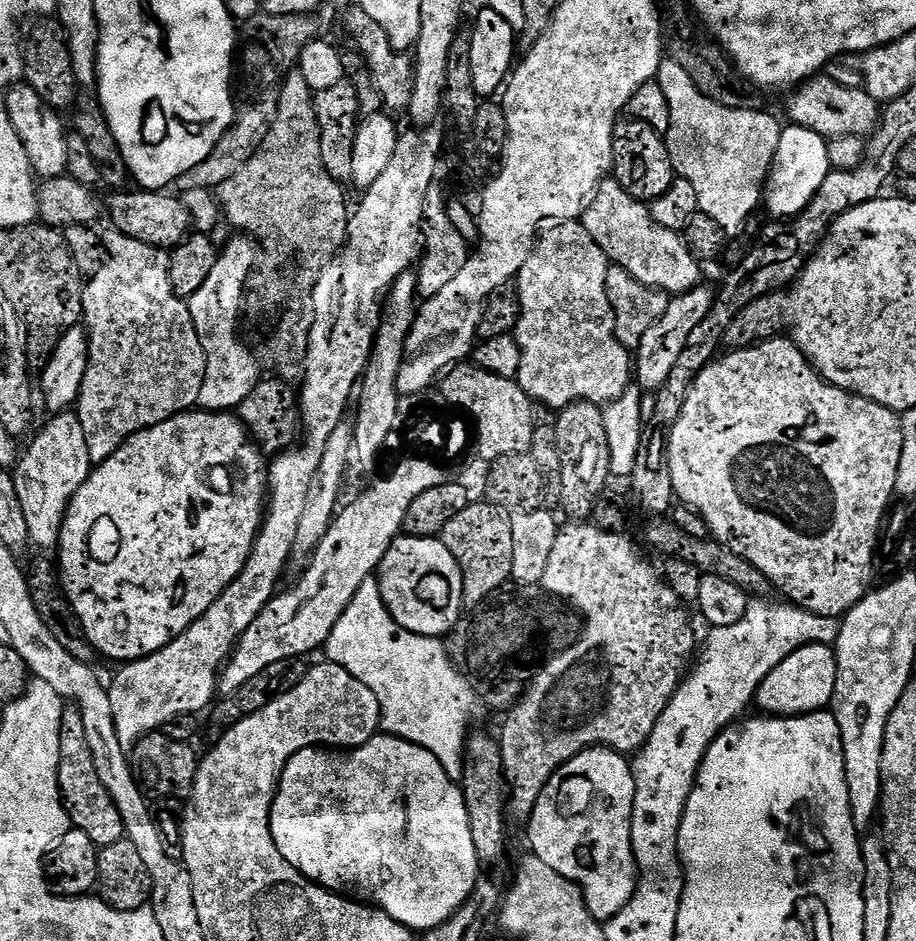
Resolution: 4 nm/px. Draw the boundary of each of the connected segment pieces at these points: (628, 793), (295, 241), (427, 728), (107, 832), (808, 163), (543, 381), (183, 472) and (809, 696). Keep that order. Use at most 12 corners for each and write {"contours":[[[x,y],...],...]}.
{"contours":[[[587,748],[527,817],[531,855],[614,919],[636,892],[629,757]],[[288,73],[262,146],[218,189],[268,304],[313,310],[350,204],[314,91]],[[362,582],[327,659],[458,782],[476,690]],[[60,715],[59,790],[97,847],[125,837],[94,770],[82,716]],[[780,133],[762,197],[769,214],[799,216],[830,165],[825,137]],[[583,223],[518,277],[518,383],[554,410],[633,383]],[[189,410],[95,465],[58,575],[97,653],[165,648],[246,566],[266,460]],[[807,644],[766,674],[755,707],[772,718],[832,703],[835,651]]]}

